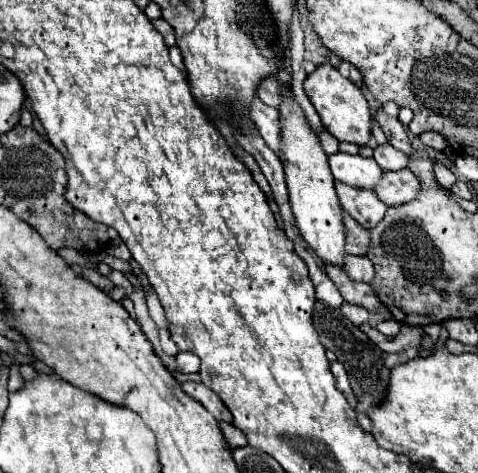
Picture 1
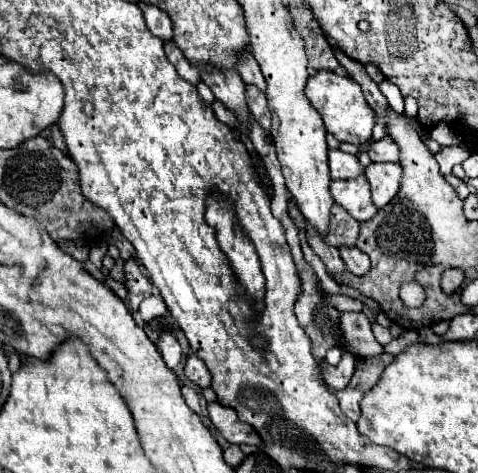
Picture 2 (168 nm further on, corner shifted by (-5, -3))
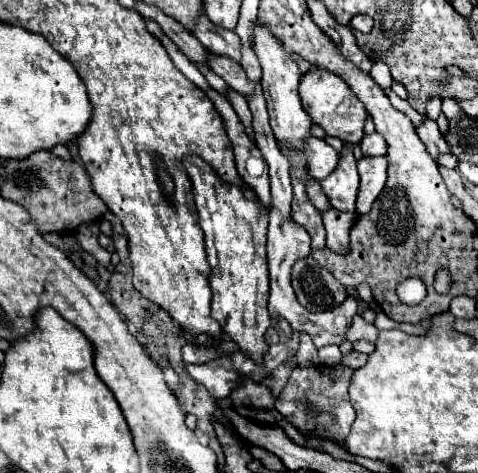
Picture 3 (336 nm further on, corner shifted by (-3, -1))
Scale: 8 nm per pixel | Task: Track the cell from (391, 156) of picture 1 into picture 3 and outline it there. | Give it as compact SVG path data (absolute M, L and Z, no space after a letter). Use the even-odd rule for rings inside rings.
M377 132L365 136L359 146L363 150L363 156L385 156L387 154L387 142Z

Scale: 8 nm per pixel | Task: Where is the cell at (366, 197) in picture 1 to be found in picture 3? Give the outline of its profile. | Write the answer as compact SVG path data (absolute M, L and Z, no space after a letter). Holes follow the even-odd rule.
M349 146L341 150L339 166L325 180L321 180L321 188L335 210L357 212L355 202L359 192L359 174L357 174L357 162Z

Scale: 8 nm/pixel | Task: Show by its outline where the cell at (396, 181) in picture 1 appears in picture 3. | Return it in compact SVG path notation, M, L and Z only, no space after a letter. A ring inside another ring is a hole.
M375 156L375 158L361 158L357 162L361 186L359 186L359 198L357 198L357 212L367 214L375 198L381 194L387 182L387 158Z

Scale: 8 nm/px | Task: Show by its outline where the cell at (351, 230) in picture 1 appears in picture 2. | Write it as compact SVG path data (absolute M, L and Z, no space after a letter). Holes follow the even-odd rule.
M331 206L331 218L329 218L329 232L327 242L335 248L339 246L355 246L355 240L359 236L359 222L355 222L341 206Z

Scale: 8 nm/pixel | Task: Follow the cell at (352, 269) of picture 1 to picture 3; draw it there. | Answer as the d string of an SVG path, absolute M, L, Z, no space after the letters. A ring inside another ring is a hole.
M335 208L323 214L323 222L327 230L327 248L331 248L335 254L341 254L341 256L349 254L349 230L355 218L357 218L355 214L337 212Z

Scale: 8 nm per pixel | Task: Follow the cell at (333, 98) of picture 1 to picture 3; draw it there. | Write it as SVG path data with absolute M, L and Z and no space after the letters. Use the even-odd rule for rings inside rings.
M313 68L301 78L299 96L303 102L305 112L311 116L315 124L319 124L329 136L341 138L345 144L359 144L363 138L363 124L367 118L367 110L361 104L361 100L353 94L353 90L347 86L347 82L333 72Z

